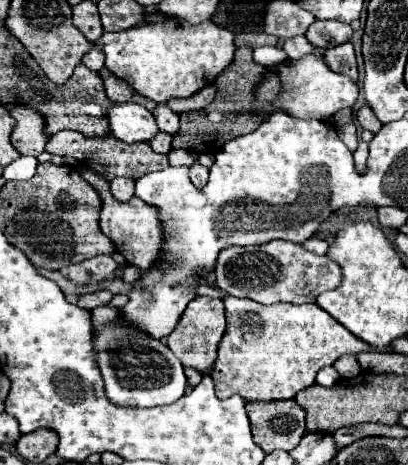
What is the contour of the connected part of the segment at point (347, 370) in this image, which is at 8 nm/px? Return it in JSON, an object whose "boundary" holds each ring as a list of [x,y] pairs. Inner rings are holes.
{"boundary":[[[343,355],[339,357],[335,363],[333,363],[335,371],[341,375],[341,377],[357,377],[361,373],[361,367],[359,363],[355,361],[355,355]]]}

